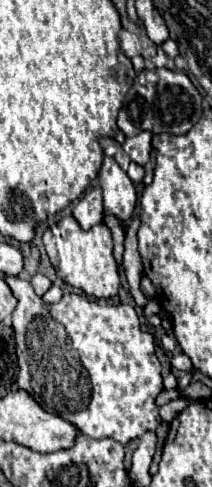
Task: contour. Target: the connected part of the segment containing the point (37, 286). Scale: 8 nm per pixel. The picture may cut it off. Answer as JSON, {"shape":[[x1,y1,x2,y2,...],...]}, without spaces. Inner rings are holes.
{"shape":[[38,273,38,275,34,275,32,277,32,287,34,287,34,291,36,291,36,295,44,295,48,289,50,289,50,279,46,277,46,275,42,275,42,273]]}

